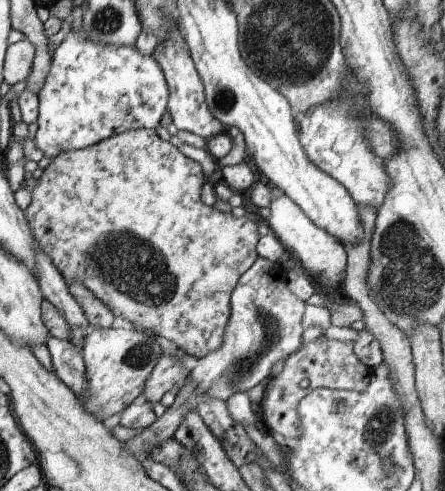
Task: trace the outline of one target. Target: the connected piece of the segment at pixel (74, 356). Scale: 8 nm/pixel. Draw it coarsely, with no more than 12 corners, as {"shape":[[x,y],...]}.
{"shape":[[48,336],[57,377],[77,396],[87,387],[82,352]]}

